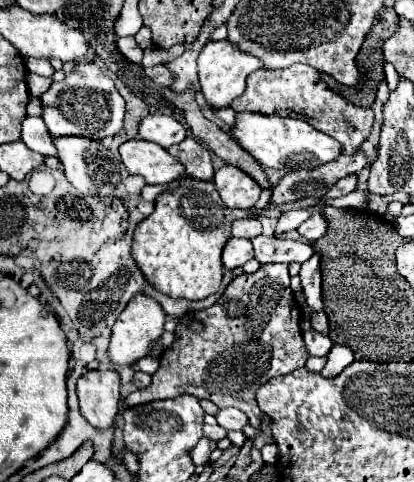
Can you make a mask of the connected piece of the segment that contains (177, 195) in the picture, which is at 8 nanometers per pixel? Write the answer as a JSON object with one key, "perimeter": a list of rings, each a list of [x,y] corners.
{"perimeter":[[[180,178],[182,186],[176,192],[164,192],[156,198],[154,212],[144,218],[136,230],[132,240],[132,258],[144,278],[162,294],[170,298],[186,298],[186,300],[204,300],[212,296],[222,282],[222,248],[224,242],[230,238],[232,222],[238,218],[248,218],[250,214],[240,208],[228,208],[220,200],[214,182],[200,182],[200,180],[186,180]]]}

